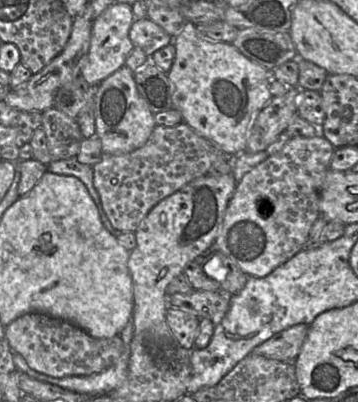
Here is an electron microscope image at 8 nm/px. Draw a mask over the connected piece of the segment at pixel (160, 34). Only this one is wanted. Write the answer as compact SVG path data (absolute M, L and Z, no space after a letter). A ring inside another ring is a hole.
M148 17L133 22L129 37L135 47L139 47L150 57L157 50L173 42L173 37Z

